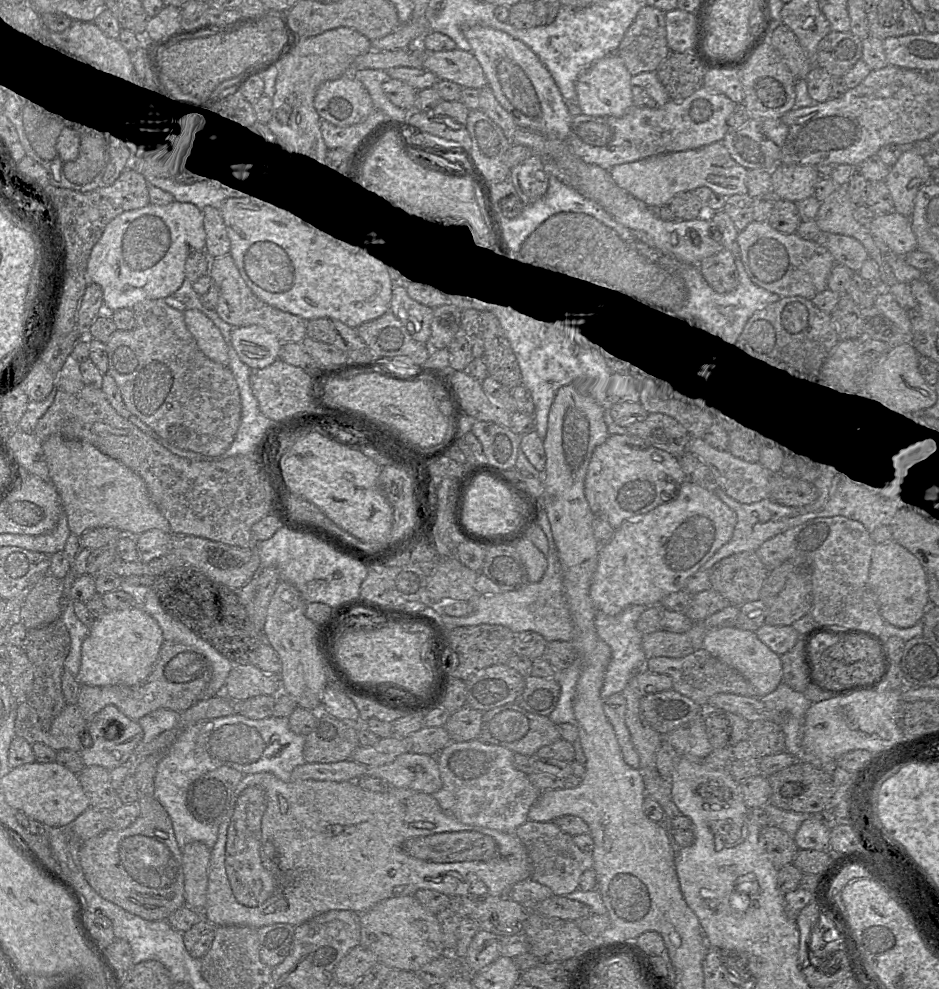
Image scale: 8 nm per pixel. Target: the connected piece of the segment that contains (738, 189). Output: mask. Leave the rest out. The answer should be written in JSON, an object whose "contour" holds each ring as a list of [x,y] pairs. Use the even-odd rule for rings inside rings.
{"contour":[[[715,142],[698,149],[686,150],[623,163],[610,170],[614,182],[648,207],[668,206],[681,193],[708,187],[724,197],[747,194],[747,170],[736,163],[723,142]]]}

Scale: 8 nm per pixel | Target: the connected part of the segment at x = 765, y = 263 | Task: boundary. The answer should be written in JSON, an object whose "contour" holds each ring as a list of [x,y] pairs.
{"contour":[[[768,221],[751,222],[738,234],[740,259],[750,280],[765,290],[781,297],[802,297],[812,300],[827,289],[828,277],[835,261],[831,253],[815,241],[807,241],[795,234],[784,235],[775,230]]]}

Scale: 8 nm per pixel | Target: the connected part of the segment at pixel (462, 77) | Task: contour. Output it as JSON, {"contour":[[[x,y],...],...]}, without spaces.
{"contour":[[[458,48],[452,51],[438,52],[426,50],[423,69],[434,73],[439,80],[452,81],[462,88],[481,89],[488,85],[483,69],[475,56],[471,52],[465,52]]]}

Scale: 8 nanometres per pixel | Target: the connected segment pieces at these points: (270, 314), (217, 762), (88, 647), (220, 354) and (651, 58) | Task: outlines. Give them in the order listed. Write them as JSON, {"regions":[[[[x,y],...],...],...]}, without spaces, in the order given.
{"regions":[[[[227,254],[212,259],[210,276],[219,288],[216,312],[233,327],[260,325],[277,336],[282,343],[301,342],[306,337],[307,320],[281,311],[259,299],[243,280],[232,256]]],[[[241,714],[202,720],[182,730],[170,746],[163,751],[155,777],[154,797],[167,811],[174,830],[178,846],[200,841],[210,849],[218,839],[217,826],[199,823],[189,807],[188,788],[208,772],[220,767],[231,767],[243,775],[255,773],[272,773],[284,782],[290,782],[293,769],[305,763],[303,748],[305,736],[295,734],[289,728],[287,717],[270,716],[263,719],[251,719]]],[[[142,607],[107,611],[95,618],[89,628],[82,643],[81,666],[76,677],[81,685],[139,685],[152,672],[163,642],[159,624]]],[[[187,309],[183,313],[185,324],[199,349],[211,360],[228,366],[228,347],[215,323],[198,309]]],[[[646,5],[627,29],[617,54],[632,76],[656,71],[670,54],[665,15],[666,12]]]]}

